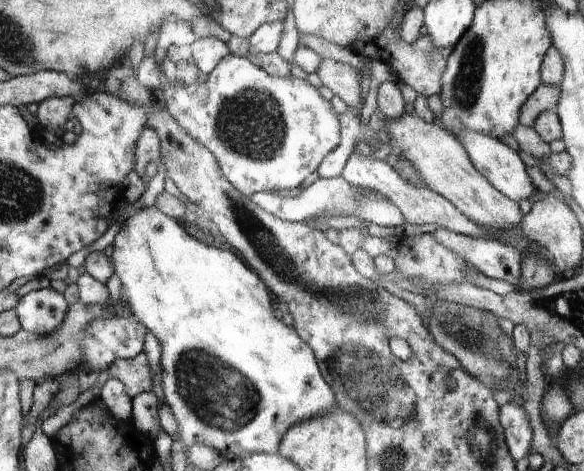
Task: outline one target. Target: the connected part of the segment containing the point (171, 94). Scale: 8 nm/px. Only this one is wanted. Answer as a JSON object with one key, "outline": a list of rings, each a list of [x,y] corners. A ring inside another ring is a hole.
{"outline":[[[229,53],[220,59],[218,65],[216,65],[214,70],[208,75],[207,83],[209,90],[208,103],[202,105],[198,99],[180,99],[180,85],[171,87],[167,82],[164,82],[165,107],[167,113],[176,121],[176,124],[179,124],[180,128],[183,128],[183,131],[186,132],[188,136],[191,136],[191,139],[202,144],[203,147],[206,147],[208,151],[212,153],[212,156],[218,161],[220,170],[226,177],[228,183],[241,195],[254,199],[255,195],[262,192],[272,192],[275,194],[288,192],[292,189],[300,189],[300,183],[302,183],[306,177],[309,177],[310,173],[314,173],[314,169],[319,167],[324,157],[340,144],[339,117],[336,116],[336,113],[332,110],[331,103],[324,101],[324,99],[320,97],[320,93],[316,91],[316,88],[304,79],[297,79],[293,76],[289,76],[288,78],[270,76],[266,71],[263,71],[260,67],[254,65],[254,63],[251,63],[248,57],[236,57]]]}

